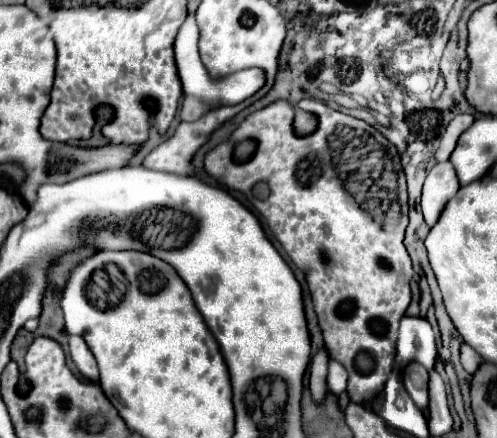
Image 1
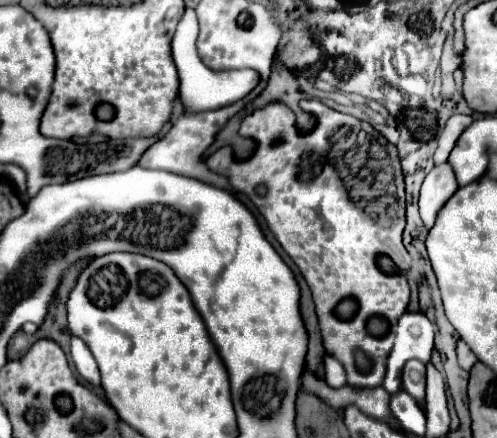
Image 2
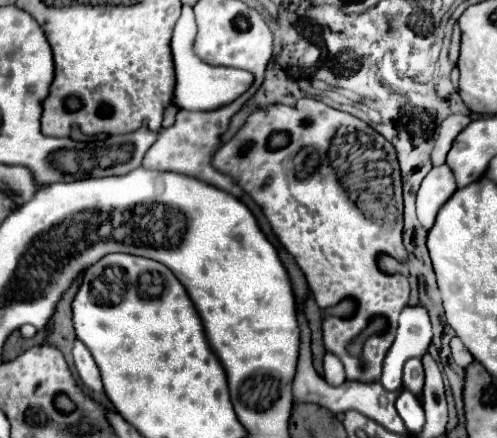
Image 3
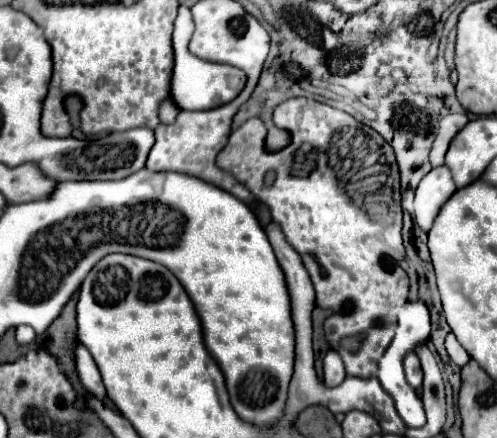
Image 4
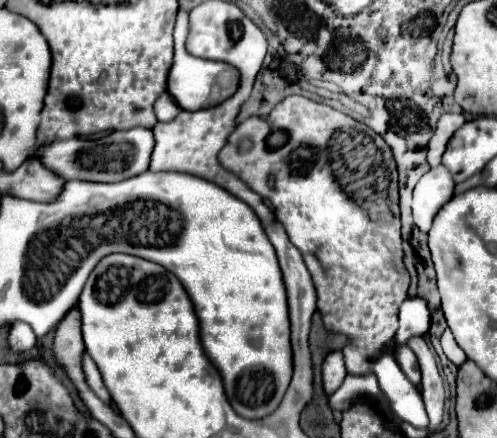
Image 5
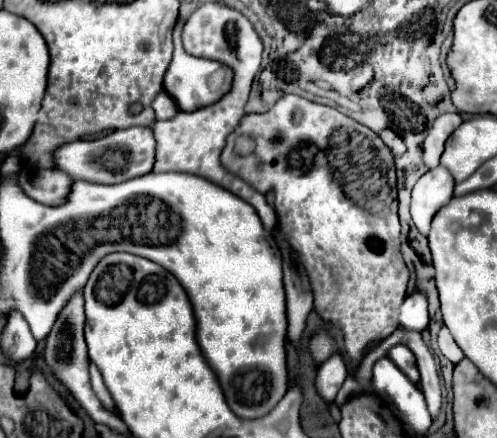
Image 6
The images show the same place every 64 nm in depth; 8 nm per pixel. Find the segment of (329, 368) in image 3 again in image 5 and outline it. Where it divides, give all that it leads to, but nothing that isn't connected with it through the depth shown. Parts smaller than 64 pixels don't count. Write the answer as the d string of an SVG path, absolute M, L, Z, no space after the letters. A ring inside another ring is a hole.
M330 352L324 358L324 366L322 366L322 388L326 394L336 392L336 388L342 386L344 378L346 378L346 366L344 366L344 358L342 352Z

